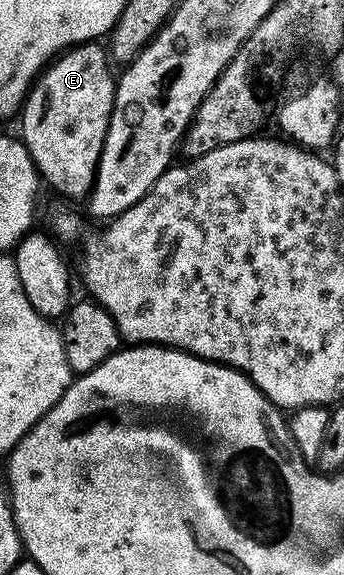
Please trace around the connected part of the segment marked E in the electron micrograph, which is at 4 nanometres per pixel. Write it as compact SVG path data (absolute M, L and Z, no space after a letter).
M100 42L79 43L61 52L33 81L24 104L19 112L21 132L19 138L24 143L38 174L46 184L49 183L61 195L69 199L84 200L97 180L99 157L107 137L111 121L111 109L115 97L115 71L111 66L111 56Z

